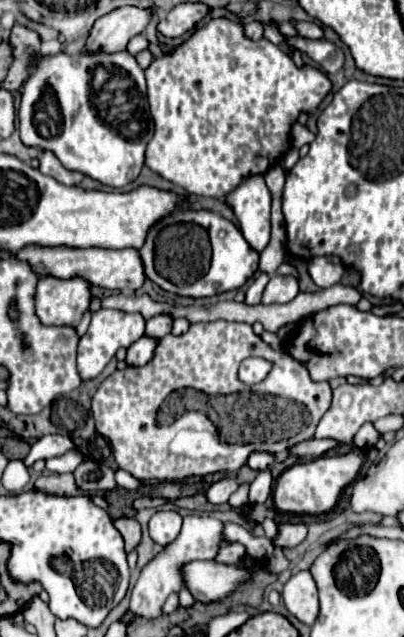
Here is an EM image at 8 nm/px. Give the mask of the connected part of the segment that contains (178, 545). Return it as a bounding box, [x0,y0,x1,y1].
[130,515,224,617]

